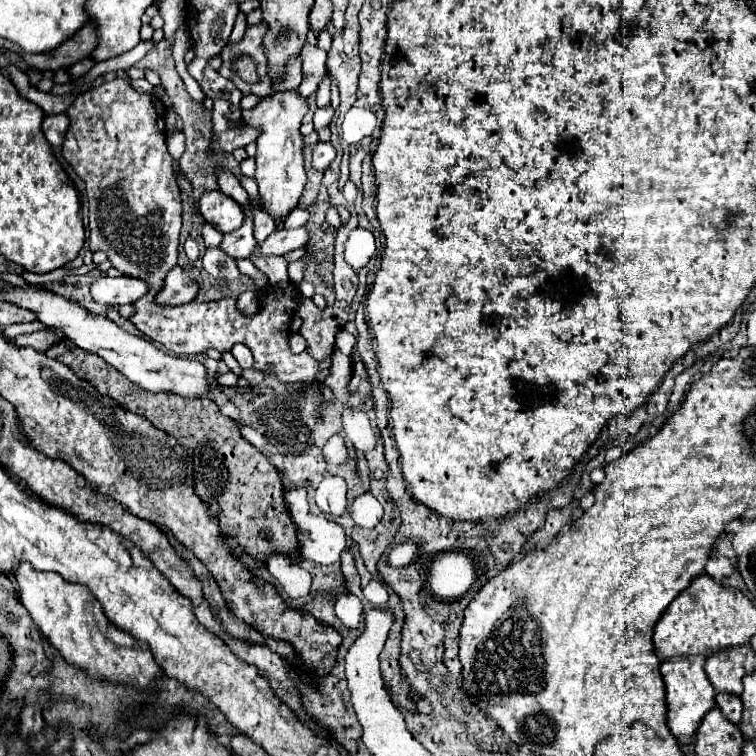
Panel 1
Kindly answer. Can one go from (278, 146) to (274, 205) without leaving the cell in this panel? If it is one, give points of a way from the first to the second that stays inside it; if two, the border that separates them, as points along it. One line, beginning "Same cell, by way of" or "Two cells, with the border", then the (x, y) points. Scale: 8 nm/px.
Same cell, by way of (281, 176)

